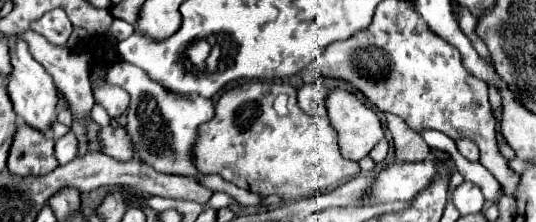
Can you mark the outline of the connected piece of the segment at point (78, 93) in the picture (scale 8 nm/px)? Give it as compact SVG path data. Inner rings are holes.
M24 31L18 33L16 37L20 37L22 41L28 43L28 49L32 53L32 57L44 65L44 69L54 77L54 83L60 85L60 91L64 95L64 99L70 105L72 111L72 131L78 137L78 157L84 157L90 153L88 149L88 129L86 129L86 121L90 115L90 109L94 105L94 97L92 97L92 89L90 89L90 75L88 75L88 67L90 67L90 55L80 53L80 51L70 51L70 49L62 49L62 47L54 47L52 43L48 43L42 35L34 33L34 31Z

